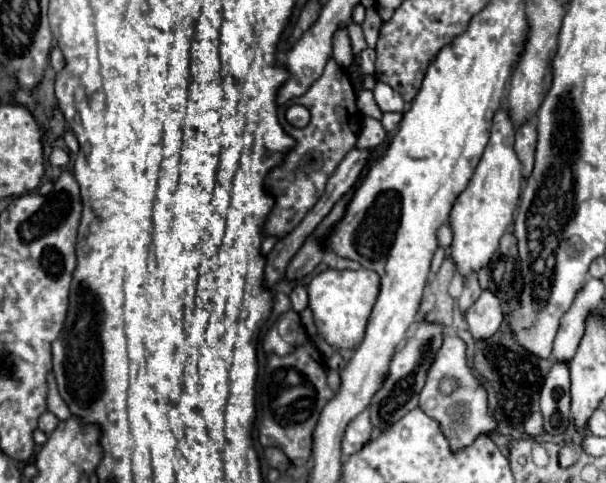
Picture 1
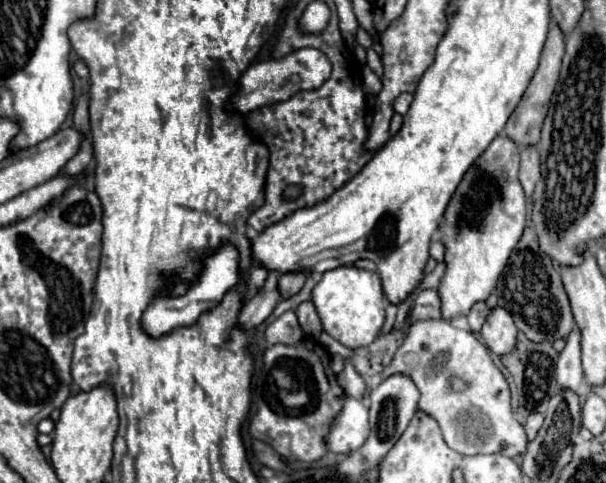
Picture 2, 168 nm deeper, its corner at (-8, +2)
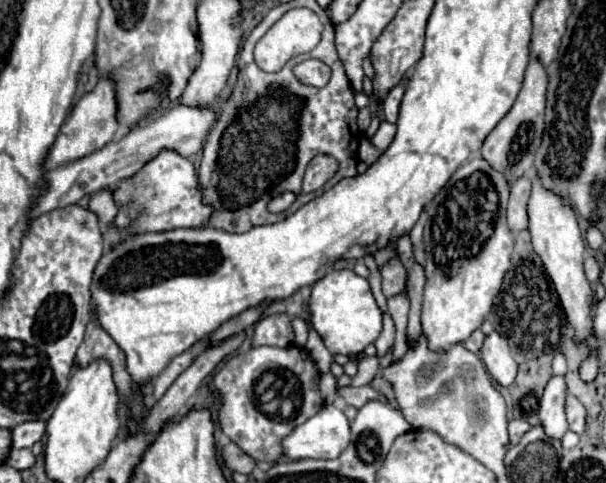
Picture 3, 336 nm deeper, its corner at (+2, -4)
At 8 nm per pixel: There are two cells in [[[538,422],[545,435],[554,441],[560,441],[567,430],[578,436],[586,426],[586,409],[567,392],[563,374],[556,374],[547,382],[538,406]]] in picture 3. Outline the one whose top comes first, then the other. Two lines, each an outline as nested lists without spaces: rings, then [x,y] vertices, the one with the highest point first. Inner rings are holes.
[[[556,374],[547,382],[538,406],[538,422],[545,435],[560,441],[568,430],[565,413],[567,386],[563,374]]]
[[[567,394],[565,398],[565,413],[568,421],[568,430],[578,436],[582,435],[586,426],[586,409],[577,397]]]

